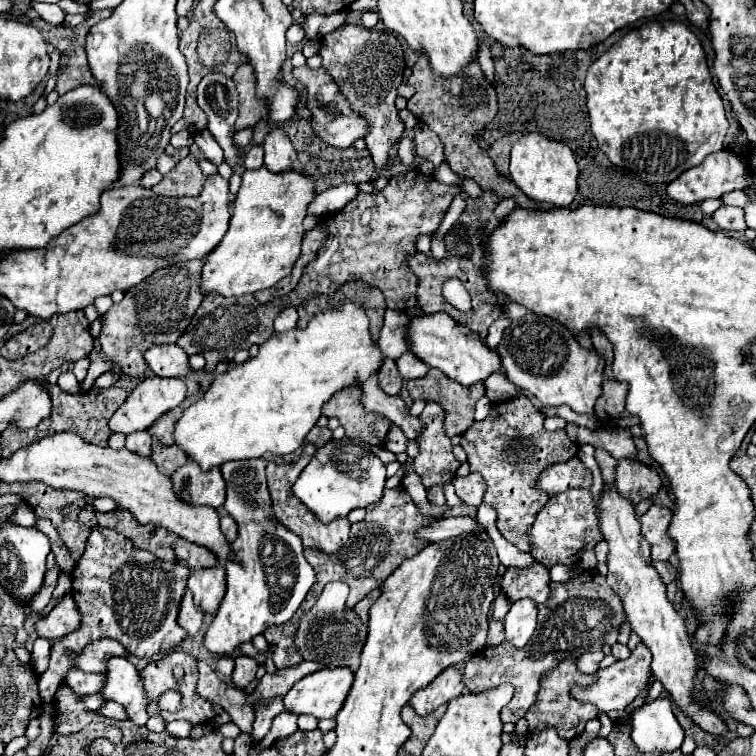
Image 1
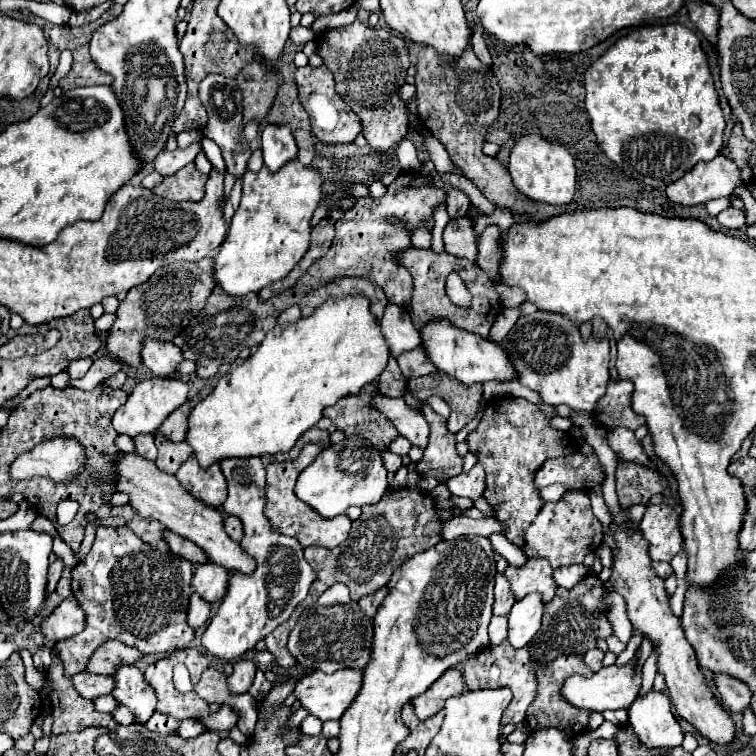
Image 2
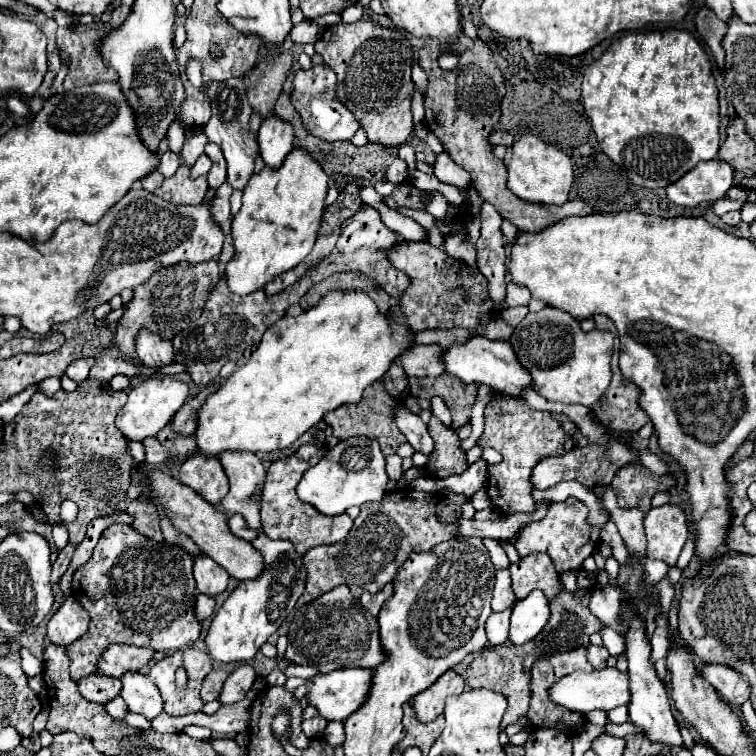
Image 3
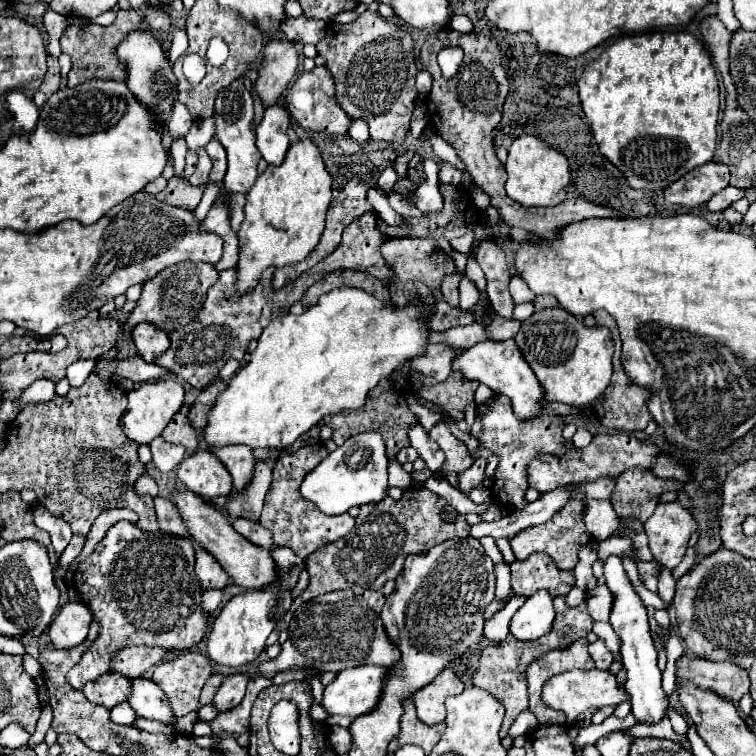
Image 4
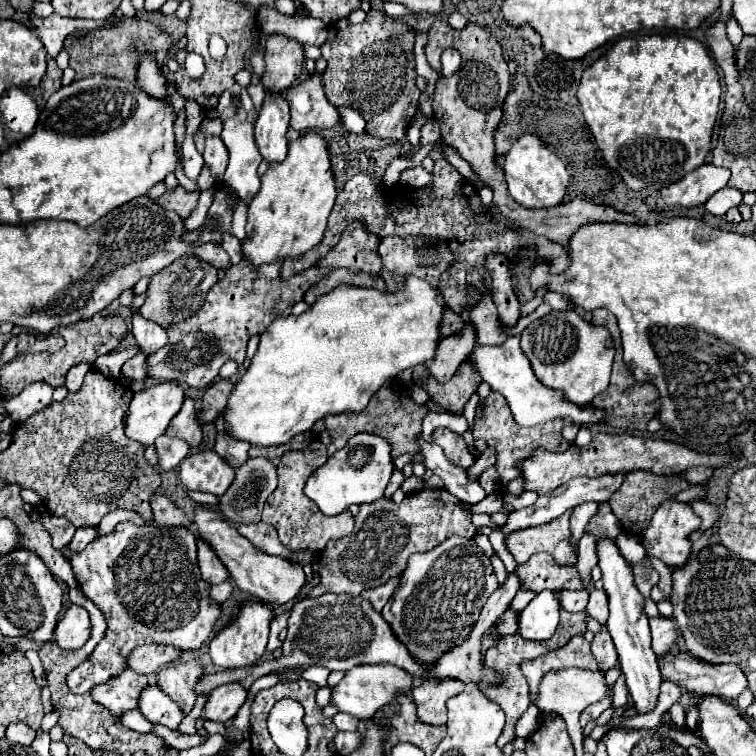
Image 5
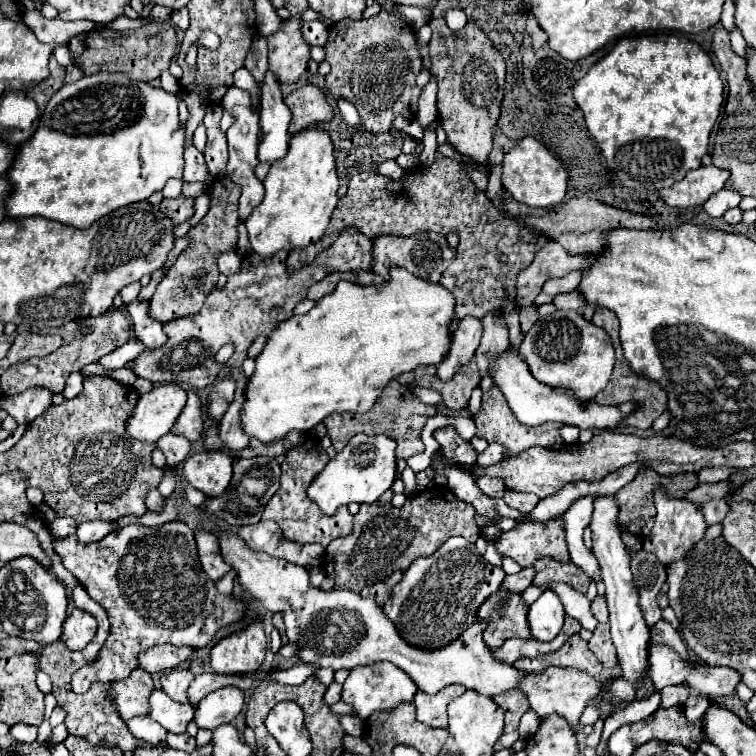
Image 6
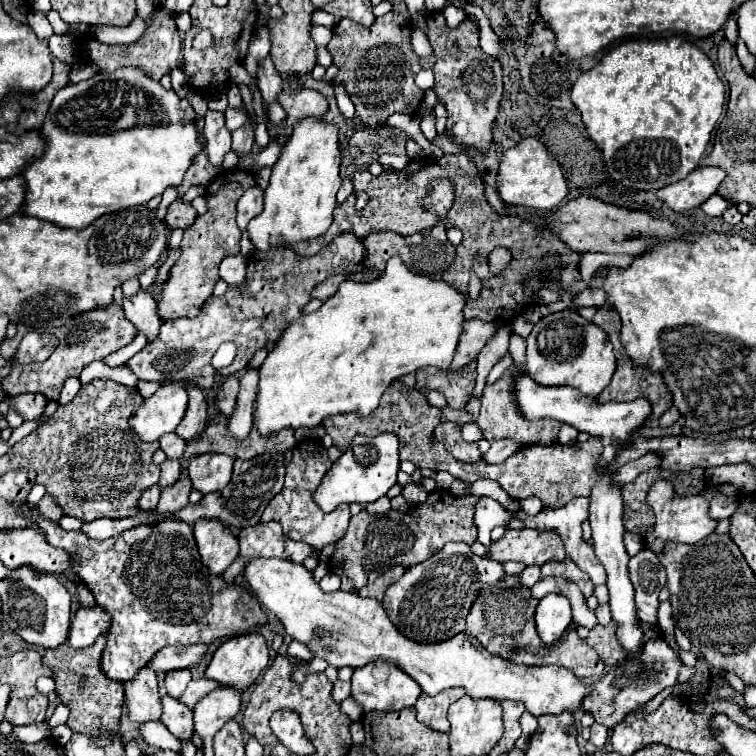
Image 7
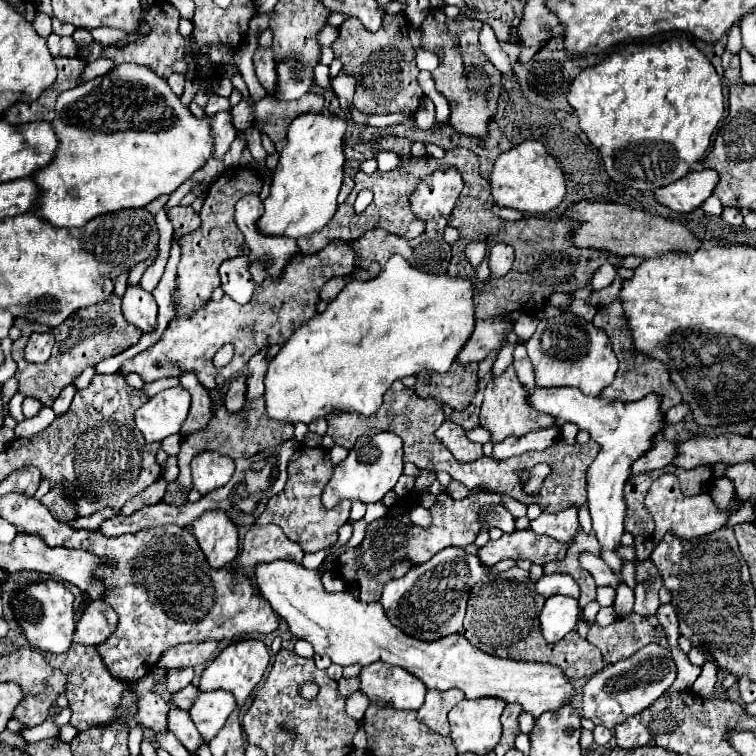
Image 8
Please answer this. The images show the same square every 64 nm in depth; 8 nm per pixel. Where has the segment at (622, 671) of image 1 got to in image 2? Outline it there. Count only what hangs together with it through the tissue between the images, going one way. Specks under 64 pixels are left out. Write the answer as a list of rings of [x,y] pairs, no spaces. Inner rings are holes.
[[[644,636],[634,660],[630,660],[624,666],[610,666],[610,668],[600,668],[592,678],[582,678],[582,676],[570,676],[562,688],[562,696],[578,706],[578,708],[588,708],[588,710],[596,710],[596,712],[604,712],[604,710],[620,710],[620,708],[630,708],[630,704],[634,702],[634,698],[640,692],[640,684],[642,684],[642,666],[648,660],[653,646],[650,644],[649,638]]]

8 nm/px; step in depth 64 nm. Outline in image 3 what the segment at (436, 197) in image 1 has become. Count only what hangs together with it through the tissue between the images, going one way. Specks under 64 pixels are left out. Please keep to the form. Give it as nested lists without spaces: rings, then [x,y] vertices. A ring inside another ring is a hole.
[[[398,184],[396,190],[384,198],[384,204],[392,210],[412,208],[412,210],[426,210],[426,200],[420,198],[422,190],[418,190],[414,184]],[[362,204],[360,212],[356,212],[352,216],[352,220],[344,220],[344,224],[340,228],[340,238],[338,238],[332,254],[328,254],[318,266],[314,266],[310,276],[306,274],[302,278],[302,282],[310,278],[308,286],[312,286],[314,282],[322,280],[320,276],[330,276],[334,272],[360,272],[360,274],[366,274],[372,280],[376,280],[392,298],[398,300],[408,290],[410,278],[404,272],[398,272],[388,260],[388,250],[398,242],[396,238],[398,238],[398,234],[394,230],[380,224],[380,212],[368,204]]]

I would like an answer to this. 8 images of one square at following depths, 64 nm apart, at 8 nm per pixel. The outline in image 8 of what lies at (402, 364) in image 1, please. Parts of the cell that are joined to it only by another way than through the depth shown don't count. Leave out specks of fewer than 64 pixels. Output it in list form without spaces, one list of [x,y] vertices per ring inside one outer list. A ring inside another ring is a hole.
[[[476,320],[474,332],[470,334],[468,344],[464,344],[462,350],[458,352],[456,362],[460,364],[480,362],[494,348],[500,346],[500,342],[508,336],[510,330],[512,330],[512,324],[502,320]]]

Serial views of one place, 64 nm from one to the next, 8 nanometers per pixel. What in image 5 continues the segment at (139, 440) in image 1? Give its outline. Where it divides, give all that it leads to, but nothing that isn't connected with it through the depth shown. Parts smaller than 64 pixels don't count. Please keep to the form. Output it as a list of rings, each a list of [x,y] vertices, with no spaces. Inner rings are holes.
[[[160,436],[160,438],[156,438],[154,446],[156,446],[156,454],[158,454],[158,466],[164,472],[174,470],[190,454],[190,446],[180,438]]]

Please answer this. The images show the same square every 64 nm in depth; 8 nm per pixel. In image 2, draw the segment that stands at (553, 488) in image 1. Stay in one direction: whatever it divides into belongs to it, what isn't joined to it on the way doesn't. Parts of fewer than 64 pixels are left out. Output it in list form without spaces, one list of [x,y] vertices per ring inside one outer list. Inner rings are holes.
[[[580,452],[564,456],[564,458],[554,458],[542,464],[540,472],[536,472],[534,484],[538,488],[546,488],[550,484],[564,484],[572,490],[590,490],[596,484],[602,484],[604,474],[602,468],[596,460],[596,456],[586,458]]]

